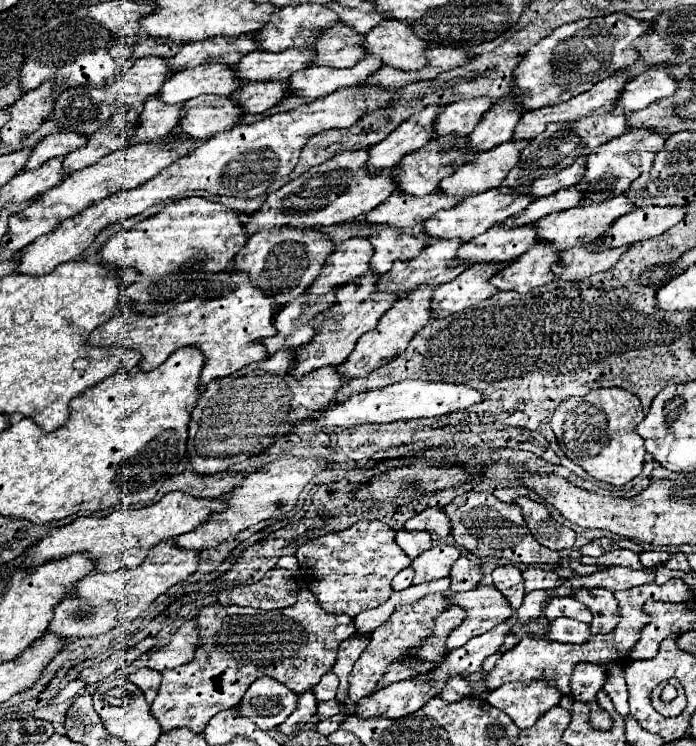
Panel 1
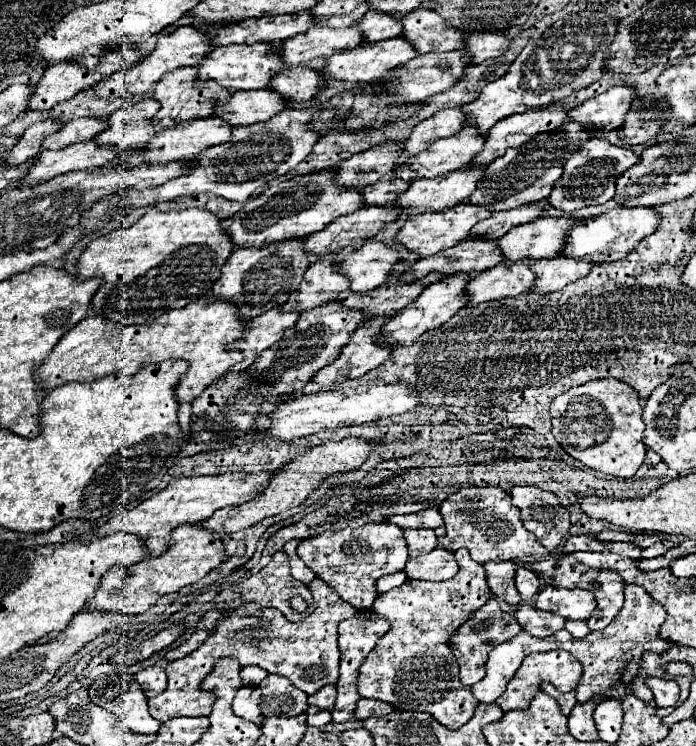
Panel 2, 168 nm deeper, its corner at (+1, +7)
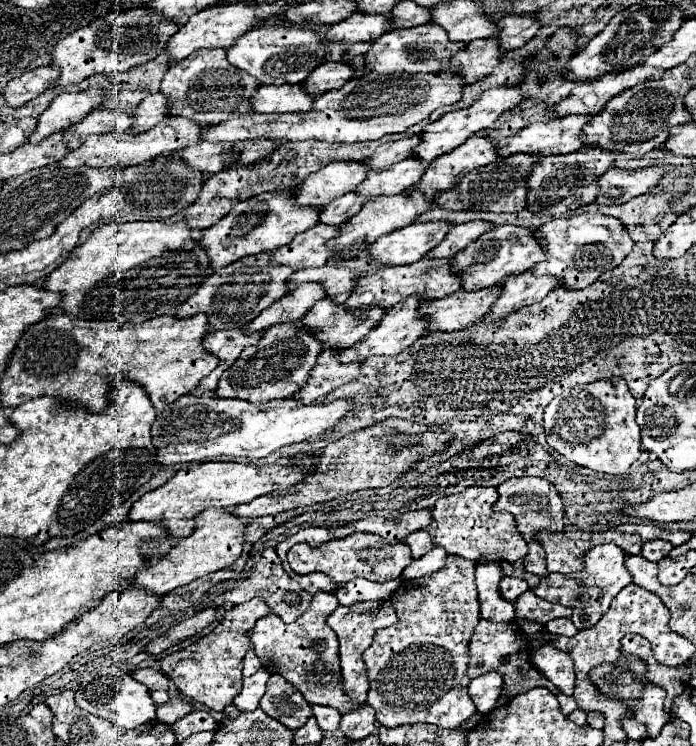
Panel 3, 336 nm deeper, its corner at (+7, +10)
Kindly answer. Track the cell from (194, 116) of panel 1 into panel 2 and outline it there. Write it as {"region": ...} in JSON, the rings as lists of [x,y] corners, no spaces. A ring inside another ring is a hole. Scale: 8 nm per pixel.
{"region":[[[261,89],[261,91],[237,91],[229,105],[219,107],[217,115],[219,119],[231,123],[231,125],[251,125],[259,121],[271,119],[275,113],[285,111],[289,105],[287,101],[279,99],[275,91]]]}

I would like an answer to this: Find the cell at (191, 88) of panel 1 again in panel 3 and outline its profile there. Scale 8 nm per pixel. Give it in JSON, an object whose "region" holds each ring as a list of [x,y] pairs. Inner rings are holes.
{"region":[[[271,26],[271,28],[255,28],[237,38],[237,42],[227,50],[227,60],[235,68],[255,76],[261,84],[281,86],[281,84],[299,84],[305,80],[313,66],[323,62],[327,52],[325,36],[319,36],[311,28],[303,26]]]}

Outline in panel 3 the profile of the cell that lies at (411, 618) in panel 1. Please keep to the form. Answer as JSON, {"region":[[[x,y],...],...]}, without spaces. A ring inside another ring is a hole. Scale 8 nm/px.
{"region":[[[449,556],[449,564],[443,570],[431,576],[421,576],[417,580],[407,580],[393,594],[399,620],[389,628],[377,630],[373,644],[363,652],[363,662],[369,676],[367,704],[375,708],[379,724],[393,728],[401,724],[427,722],[439,728],[459,728],[473,716],[473,712],[477,712],[473,708],[473,700],[467,694],[467,644],[473,628],[481,618],[473,570],[473,562],[461,556]]]}

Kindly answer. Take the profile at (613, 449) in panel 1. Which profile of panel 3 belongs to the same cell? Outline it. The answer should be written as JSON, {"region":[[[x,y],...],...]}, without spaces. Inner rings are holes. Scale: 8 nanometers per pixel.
{"region":[[[607,378],[607,380],[595,380],[589,384],[577,384],[577,390],[585,390],[589,398],[597,398],[601,406],[605,406],[605,430],[593,438],[593,442],[581,442],[581,446],[569,446],[569,442],[561,442],[561,438],[547,438],[547,444],[557,450],[567,460],[591,468],[595,472],[605,474],[623,474],[629,470],[629,466],[641,456],[641,430],[635,422],[635,398],[631,396],[627,384],[623,378]]]}

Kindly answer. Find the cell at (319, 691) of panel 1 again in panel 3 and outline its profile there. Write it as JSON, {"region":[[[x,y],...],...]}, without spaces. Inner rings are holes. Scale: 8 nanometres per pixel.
{"region":[[[311,704],[311,710],[313,710],[313,716],[317,718],[321,730],[337,730],[339,728],[339,720],[341,720],[341,712],[335,710],[335,708],[329,708],[329,706],[317,706],[317,704]]]}

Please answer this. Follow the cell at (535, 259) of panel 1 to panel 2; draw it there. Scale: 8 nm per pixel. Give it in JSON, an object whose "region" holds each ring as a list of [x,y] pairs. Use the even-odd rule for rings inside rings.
{"region":[[[523,259],[523,261],[513,261],[513,263],[499,263],[499,267],[495,269],[487,269],[483,273],[479,273],[477,277],[473,277],[469,283],[467,283],[467,291],[465,295],[469,297],[467,299],[467,305],[479,305],[479,303],[487,303],[487,301],[497,301],[497,299],[505,299],[505,297],[517,297],[519,293],[525,293],[531,289],[531,283],[535,281],[535,275],[531,273],[531,261],[529,259]]]}

